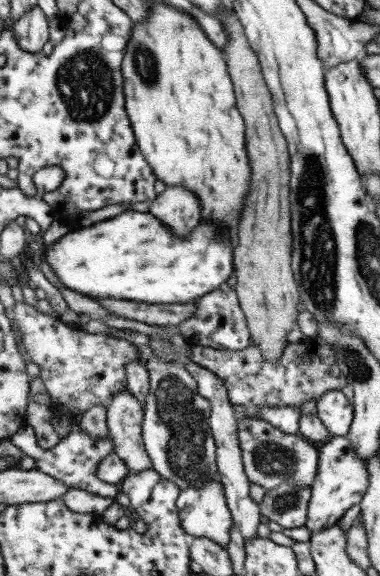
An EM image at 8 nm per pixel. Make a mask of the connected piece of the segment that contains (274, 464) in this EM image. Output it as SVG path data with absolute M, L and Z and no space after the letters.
M248 417L238 423L241 459L247 465L247 477L252 484L269 489L280 487L286 481L301 487L313 486L319 469L319 445L300 434L285 433L261 417Z

